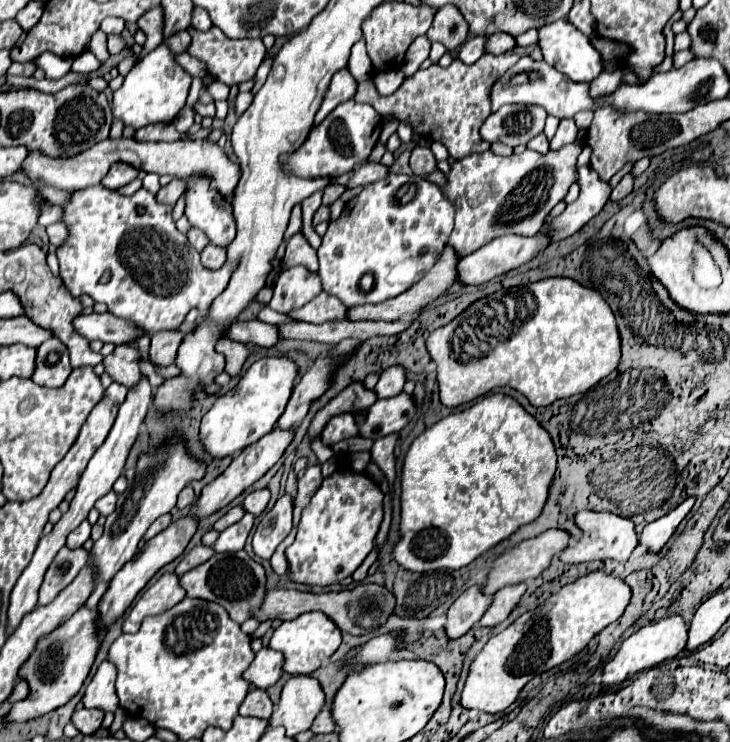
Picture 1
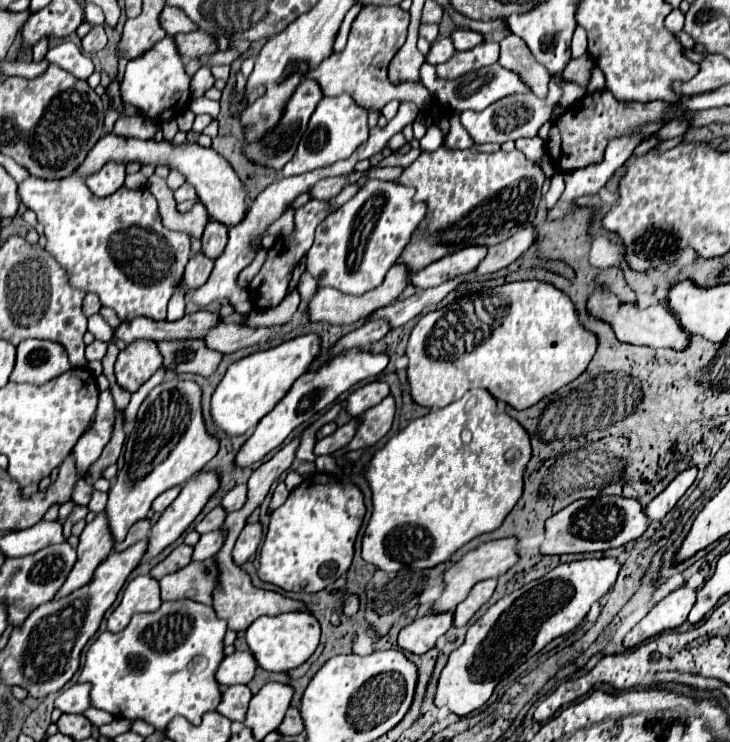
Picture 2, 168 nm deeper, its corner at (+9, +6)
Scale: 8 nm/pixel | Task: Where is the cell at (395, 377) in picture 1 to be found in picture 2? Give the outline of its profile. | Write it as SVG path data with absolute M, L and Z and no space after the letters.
M368 383L360 389L356 389L348 399L346 399L346 413L350 417L356 417L360 413L364 413L366 409L372 409L374 405L378 405L384 397L388 395L388 385L386 383Z

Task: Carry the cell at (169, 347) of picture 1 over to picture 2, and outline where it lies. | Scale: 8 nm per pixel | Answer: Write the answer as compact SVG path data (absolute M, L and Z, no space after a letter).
M132 341L116 359L116 383L126 391L136 393L140 385L144 385L160 369L160 365L162 355L154 341Z

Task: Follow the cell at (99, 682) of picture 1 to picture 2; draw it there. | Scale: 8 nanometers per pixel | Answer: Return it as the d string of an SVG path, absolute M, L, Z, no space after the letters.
M72 685L54 701L62 713L84 713L90 707L90 685Z

